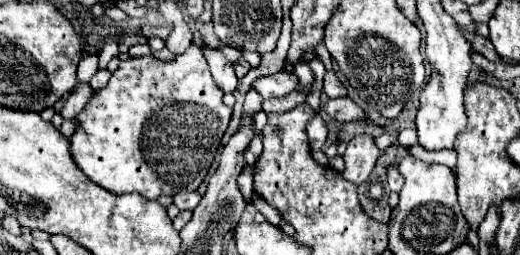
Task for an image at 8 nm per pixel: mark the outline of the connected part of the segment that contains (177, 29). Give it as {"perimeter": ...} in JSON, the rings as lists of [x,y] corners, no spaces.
{"perimeter":[[[181,20],[181,24],[173,26],[173,32],[167,36],[165,46],[173,54],[183,54],[191,46],[191,40],[193,40],[193,34],[191,34],[189,26]]]}

